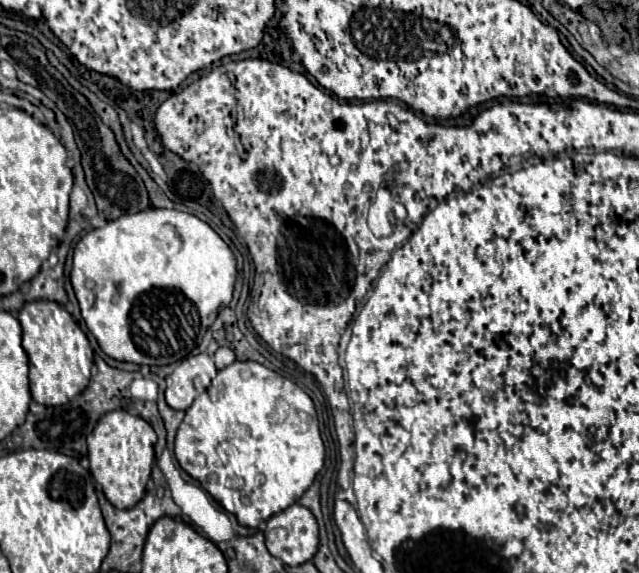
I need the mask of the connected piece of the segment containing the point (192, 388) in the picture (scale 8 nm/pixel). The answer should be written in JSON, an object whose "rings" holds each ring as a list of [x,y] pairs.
{"rings":[[[207,353],[185,359],[165,381],[165,399],[171,409],[189,409],[191,403],[209,387],[217,368]]]}

